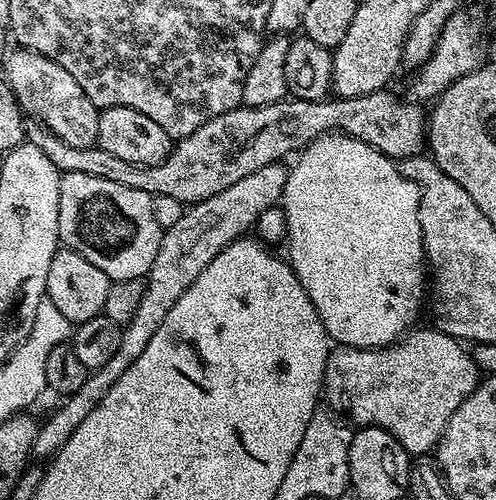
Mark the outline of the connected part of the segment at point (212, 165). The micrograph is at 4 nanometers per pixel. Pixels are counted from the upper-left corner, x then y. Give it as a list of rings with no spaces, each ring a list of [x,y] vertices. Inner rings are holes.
[[[382,89],[357,98],[332,96],[319,102],[288,96],[266,107],[241,104],[235,110],[222,112],[222,116],[214,116],[214,120],[206,120],[202,128],[179,139],[161,162],[150,166],[130,164],[130,160],[121,160],[119,156],[100,149],[99,145],[70,148],[66,140],[54,136],[54,132],[39,124],[27,127],[26,141],[34,144],[34,148],[50,159],[50,164],[65,174],[86,172],[86,176],[102,176],[102,180],[114,180],[114,184],[126,184],[126,188],[138,188],[138,192],[170,196],[191,204],[218,196],[218,192],[226,192],[226,188],[238,184],[242,176],[250,176],[250,172],[258,172],[258,168],[271,162],[287,159],[291,150],[303,150],[325,132],[348,134],[393,160],[421,153],[426,146],[426,110],[420,107],[423,105],[419,101],[403,102],[388,93],[387,89]]]

